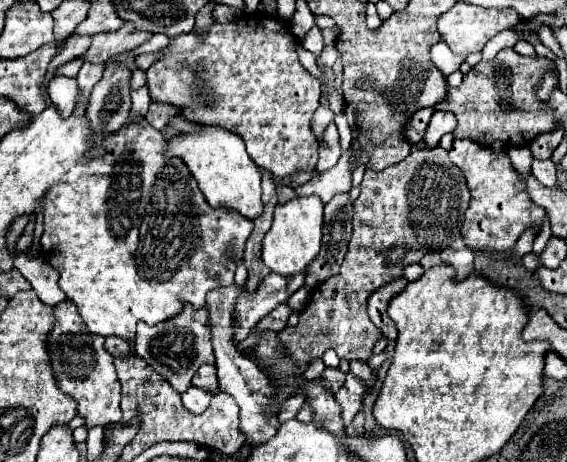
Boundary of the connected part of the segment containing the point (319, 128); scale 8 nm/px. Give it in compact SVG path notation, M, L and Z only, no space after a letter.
M320 106L320 108L316 110L314 120L312 120L312 132L314 132L314 136L318 138L320 144L324 142L326 126L328 126L332 120L334 120L334 112L332 112L332 110L328 110L328 108L324 108L324 106Z

